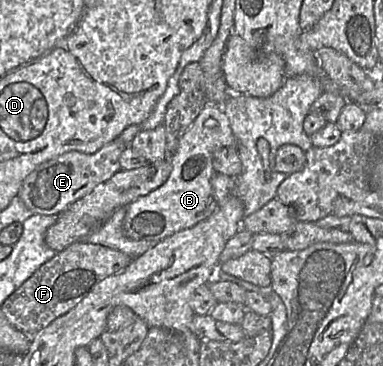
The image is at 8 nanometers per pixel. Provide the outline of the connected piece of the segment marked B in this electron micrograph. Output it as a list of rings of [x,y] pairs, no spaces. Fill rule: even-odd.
[[[207,102],[180,139],[175,152],[169,155],[172,171],[167,181],[149,194],[139,197],[126,206],[123,221],[125,236],[137,241],[159,242],[177,232],[194,227],[210,217],[218,208],[212,186],[212,178],[216,173],[212,164],[213,155],[217,150],[229,147],[236,147],[236,138],[231,130],[228,117],[221,105]]]

